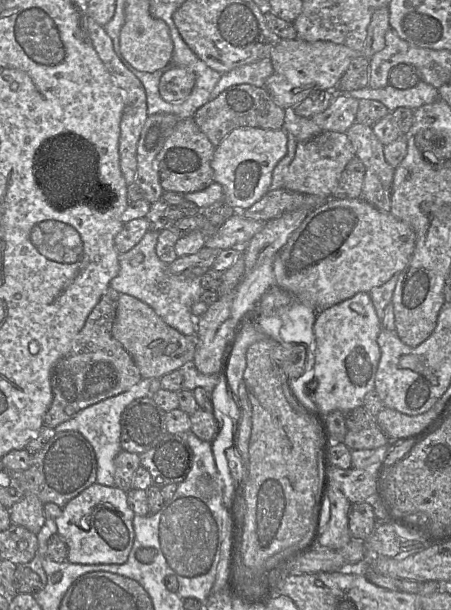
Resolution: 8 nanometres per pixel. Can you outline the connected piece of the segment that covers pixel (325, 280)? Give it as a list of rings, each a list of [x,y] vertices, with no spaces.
[[[328,198],[326,200],[327,201],[324,204],[311,211],[302,221],[300,226],[292,233],[286,244],[276,255],[273,264],[276,286],[290,293],[295,301],[314,309],[316,312],[321,312],[335,304],[349,299],[359,292],[369,293],[374,287],[383,285],[392,276],[398,275],[407,266],[416,246],[416,234],[412,227],[406,222],[397,219],[390,212],[382,212],[368,202],[364,201],[362,198]]]

